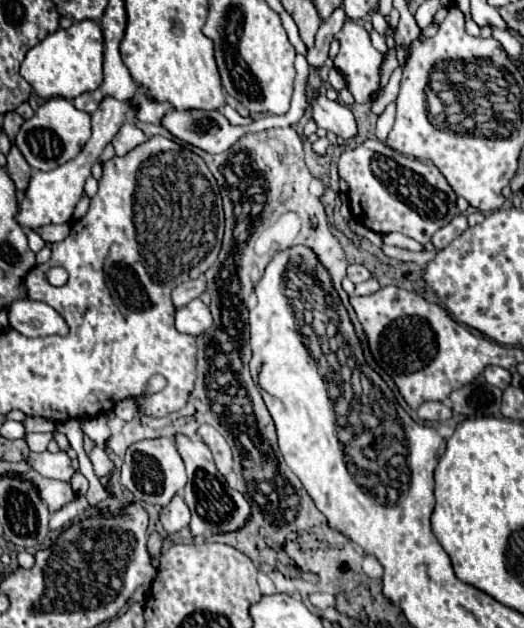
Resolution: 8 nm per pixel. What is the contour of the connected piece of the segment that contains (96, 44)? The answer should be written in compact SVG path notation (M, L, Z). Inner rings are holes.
M87 19L73 23L69 29L57 29L27 51L21 61L21 75L43 99L75 99L81 93L95 91L103 81L103 33L99 23Z

